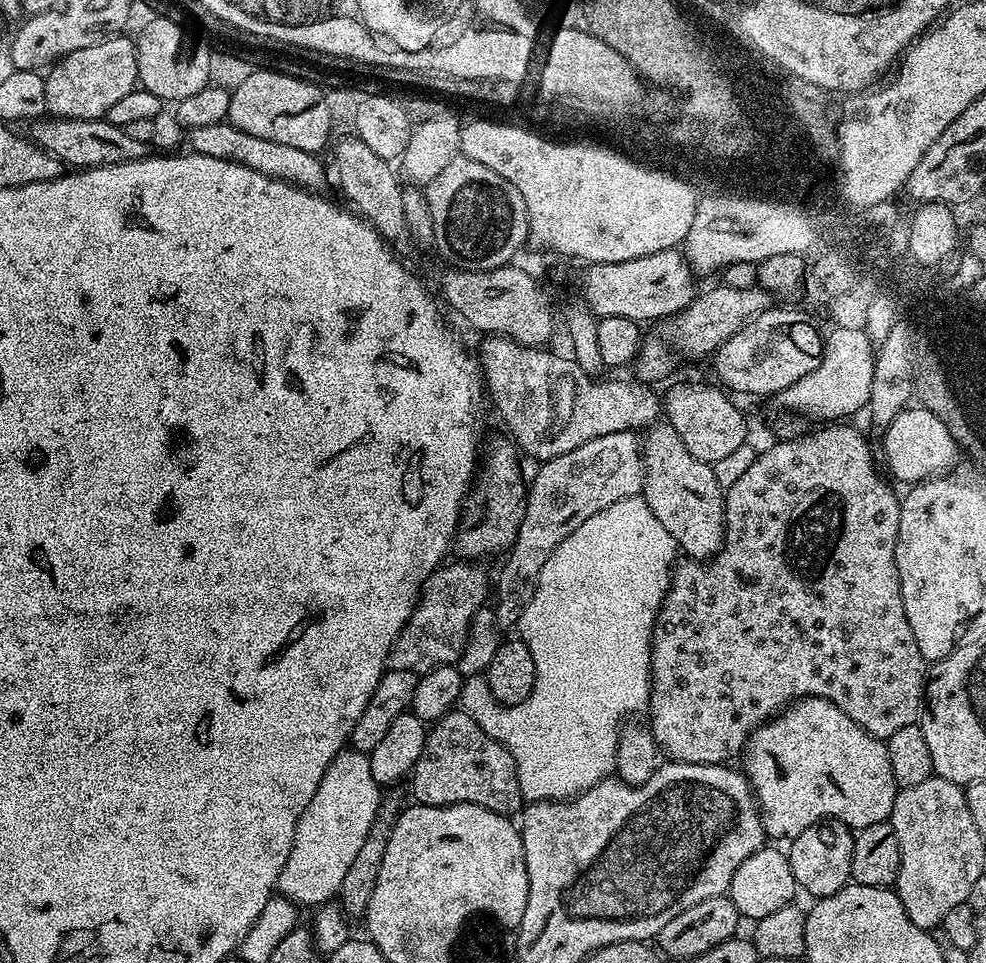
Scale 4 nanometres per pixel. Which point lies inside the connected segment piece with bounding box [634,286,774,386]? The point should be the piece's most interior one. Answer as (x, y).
(713, 317)

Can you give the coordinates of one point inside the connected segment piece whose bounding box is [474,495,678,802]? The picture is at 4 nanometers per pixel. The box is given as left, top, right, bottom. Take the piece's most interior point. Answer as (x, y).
(563, 743)

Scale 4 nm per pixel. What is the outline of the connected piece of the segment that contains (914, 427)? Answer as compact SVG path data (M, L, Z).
M907 406L902 409L898 416L890 422L887 430L882 433L882 445L886 452L886 468L889 468L898 479L905 480L905 485L908 486L955 469L952 467L955 466L956 459L961 459L962 456L960 449L957 448L954 442L954 438L947 432L946 426L930 410L921 406Z

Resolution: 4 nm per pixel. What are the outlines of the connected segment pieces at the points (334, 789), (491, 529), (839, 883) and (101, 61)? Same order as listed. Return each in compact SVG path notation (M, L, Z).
M342 750L336 755L326 774L320 779L318 790L306 806L302 818L298 818L294 830L294 842L290 846L290 856L286 858L286 866L282 866L282 874L278 878L275 891L285 900L291 900L297 906L314 904L321 906L329 903L337 895L342 880L349 873L350 865L358 855L362 842L366 842L367 834L374 826L380 814L382 785L374 782L374 773L370 771L369 753L355 750Z
M507 439L500 440L488 448L484 465L479 465L466 500L466 511L461 515L454 537L455 551L460 551L465 561L480 562L483 556L507 553L516 541L518 526L526 510L529 485L520 469L517 449Z
M821 820L819 824L802 830L802 834L791 840L786 848L797 889L804 891L805 888L812 898L819 898L846 887L852 880L850 862L853 839L853 829L846 827L843 820Z
M112 34L82 50L74 50L56 61L44 76L45 109L53 117L71 120L99 120L107 117L110 106L137 87L134 44L124 34Z

